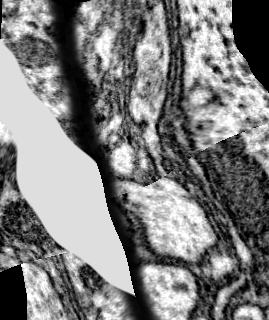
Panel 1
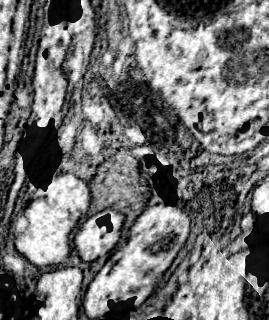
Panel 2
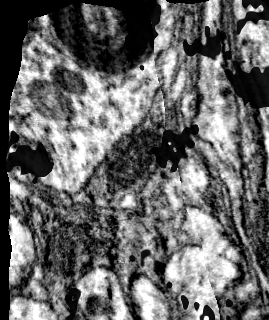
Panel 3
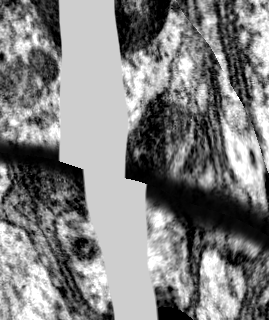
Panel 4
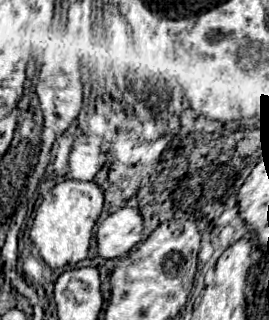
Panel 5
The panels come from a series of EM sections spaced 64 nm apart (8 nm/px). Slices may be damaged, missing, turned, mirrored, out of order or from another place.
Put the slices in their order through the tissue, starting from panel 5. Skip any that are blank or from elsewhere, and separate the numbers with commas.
5, 1, 4, 3, 2

